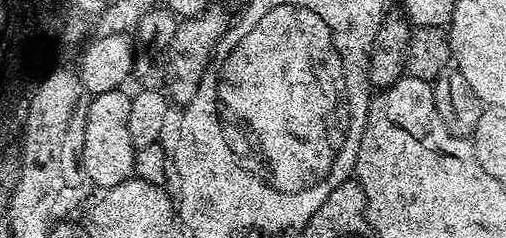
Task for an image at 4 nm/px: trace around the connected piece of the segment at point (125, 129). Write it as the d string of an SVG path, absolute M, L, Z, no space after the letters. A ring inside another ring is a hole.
M125 90L109 91L93 96L87 106L86 132L84 133L84 145L80 156L81 167L90 179L95 188L109 189L120 185L124 181L133 178L134 157L136 148L132 139L132 129L130 128L130 105L131 96L125 95Z

